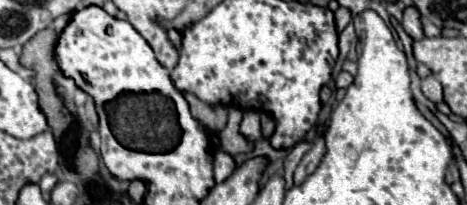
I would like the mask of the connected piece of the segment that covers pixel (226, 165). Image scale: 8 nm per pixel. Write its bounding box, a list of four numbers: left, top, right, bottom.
[212,138,236,184]

